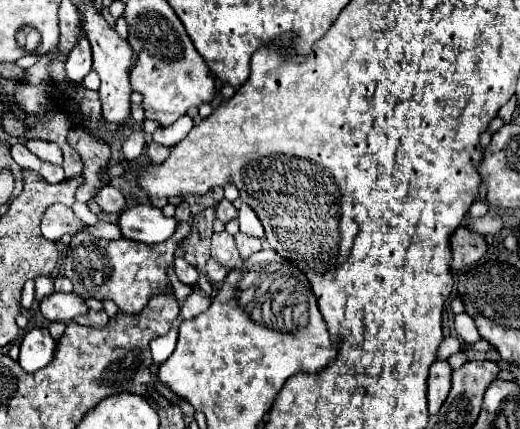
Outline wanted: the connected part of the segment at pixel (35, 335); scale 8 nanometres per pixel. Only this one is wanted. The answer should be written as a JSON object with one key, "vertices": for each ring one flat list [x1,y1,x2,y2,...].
{"vertices":[[31,328,27,330,23,342,21,342,21,354,19,354,19,364,25,368,25,372,37,372,45,368,51,360,53,354,57,352,57,340,51,338,47,328]]}

